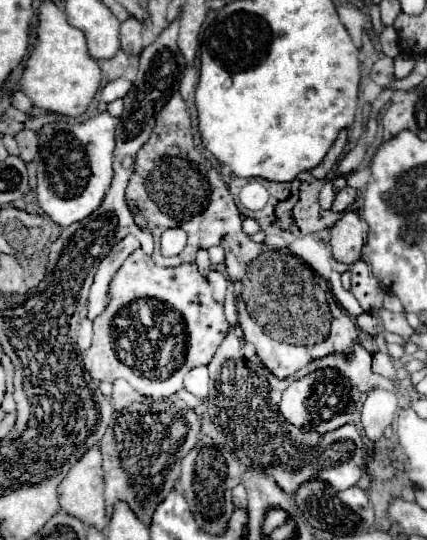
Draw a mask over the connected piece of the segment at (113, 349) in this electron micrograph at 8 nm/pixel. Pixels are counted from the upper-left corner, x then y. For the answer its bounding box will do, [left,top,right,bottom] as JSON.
[83,249,229,401]

